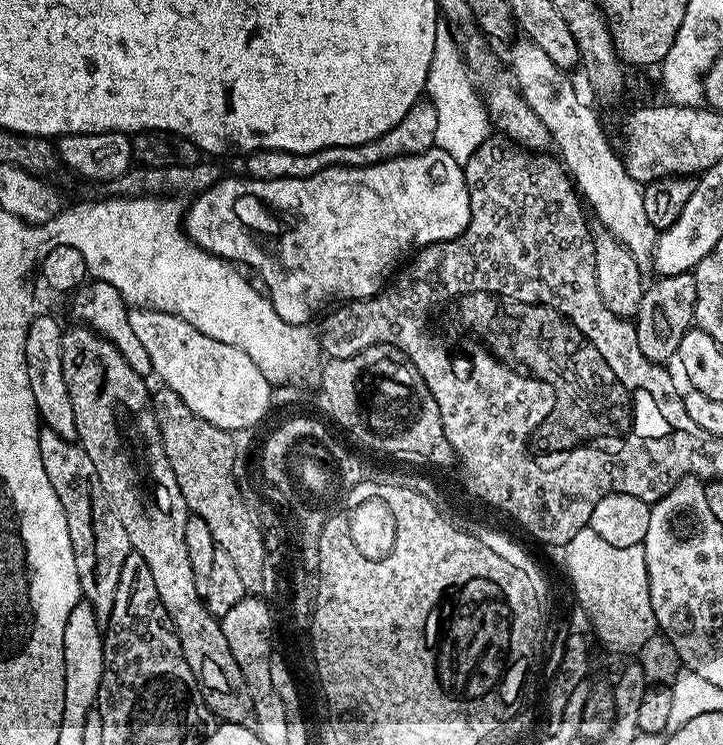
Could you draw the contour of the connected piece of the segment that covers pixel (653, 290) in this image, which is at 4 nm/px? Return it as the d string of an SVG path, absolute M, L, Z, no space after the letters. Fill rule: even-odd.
M692 272L677 276L660 276L657 284L649 283L638 306L634 323L638 334L638 347L650 362L667 365L671 356L680 351L682 338L688 332L696 315L696 278Z

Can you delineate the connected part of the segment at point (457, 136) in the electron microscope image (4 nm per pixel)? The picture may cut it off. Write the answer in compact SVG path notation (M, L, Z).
M444 26L437 27L436 41L434 42L434 58L430 62L428 75L427 95L438 112L438 126L435 127L435 147L446 150L450 158L454 158L462 166L468 163L469 158L482 146L482 142L490 139L494 124L484 104L484 97L478 91L464 62L462 49L457 37L451 36Z

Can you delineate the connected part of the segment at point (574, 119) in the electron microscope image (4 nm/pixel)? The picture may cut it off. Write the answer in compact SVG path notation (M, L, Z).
M520 38L512 48L512 72L520 95L530 110L538 114L542 126L546 126L551 143L560 147L559 159L570 173L574 187L586 201L587 207L596 211L597 218L604 223L601 225L612 236L617 236L628 247L630 254L634 254L641 262L647 261L653 255L658 229L652 225L650 218L646 218L641 185L628 177L623 159L604 137L604 128L595 110L568 81L569 73L554 66L554 62L546 58L546 53L538 50L538 46L534 46L534 42L527 38Z

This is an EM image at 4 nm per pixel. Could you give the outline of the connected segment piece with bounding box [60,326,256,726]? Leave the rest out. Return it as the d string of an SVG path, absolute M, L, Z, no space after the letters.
M87 326L75 327L69 327L60 341L62 374L70 390L70 402L74 406L76 440L86 450L86 454L90 454L90 462L94 462L94 470L98 470L98 482L102 482L108 506L115 512L118 522L122 522L125 537L135 552L146 558L146 566L150 566L154 586L158 586L158 598L194 674L196 685L200 687L209 713L213 717L216 715L217 721L225 724L255 725L254 698L242 674L242 666L234 662L234 654L230 654L230 642L226 642L226 634L222 634L219 619L212 615L204 603L201 585L194 582L194 570L190 567L190 554L186 550L186 522L190 513L186 498L182 498L178 478L170 466L170 458L166 458L166 450L162 446L162 434L154 418L150 388L144 385L147 384L145 377L130 370L130 362L122 358L107 336Z

